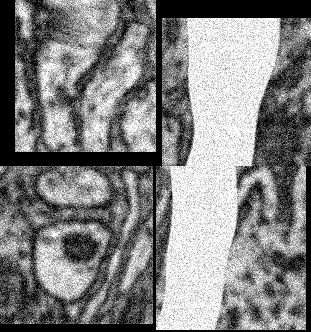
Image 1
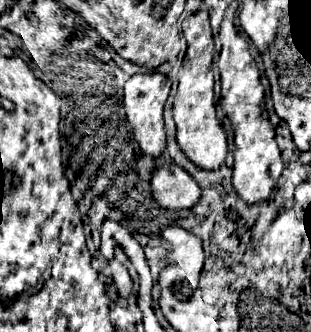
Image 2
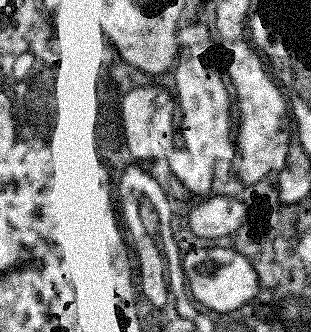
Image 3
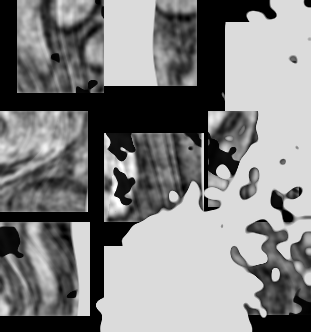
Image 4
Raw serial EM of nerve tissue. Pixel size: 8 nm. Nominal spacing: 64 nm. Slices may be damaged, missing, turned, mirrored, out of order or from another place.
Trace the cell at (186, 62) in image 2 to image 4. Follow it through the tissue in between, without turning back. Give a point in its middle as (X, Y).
(74, 3)

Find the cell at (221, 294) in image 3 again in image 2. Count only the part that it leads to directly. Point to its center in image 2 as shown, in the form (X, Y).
(194, 301)

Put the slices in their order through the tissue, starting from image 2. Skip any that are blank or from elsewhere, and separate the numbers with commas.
2, 4, 3, 1

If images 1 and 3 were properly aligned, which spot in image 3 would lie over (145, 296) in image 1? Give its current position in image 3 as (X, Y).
(143, 323)

